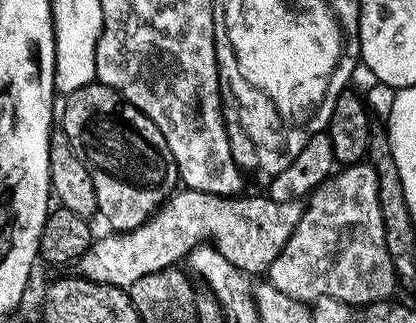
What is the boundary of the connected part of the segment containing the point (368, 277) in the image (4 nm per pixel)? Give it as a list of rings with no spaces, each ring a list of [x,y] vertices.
[[[368,163],[344,166],[309,194],[304,207],[295,231],[291,231],[283,251],[279,251],[275,263],[271,263],[267,271],[268,284],[283,291],[283,295],[306,303],[330,297],[354,307],[364,307],[375,301],[390,300],[398,284],[383,239],[383,214],[379,212],[379,179],[375,167]]]

